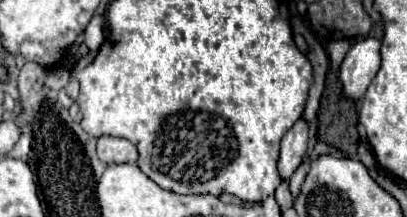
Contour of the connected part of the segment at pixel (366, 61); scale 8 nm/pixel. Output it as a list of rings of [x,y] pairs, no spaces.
[[[367,37],[357,41],[339,69],[339,79],[343,83],[343,93],[349,99],[359,101],[367,91],[369,83],[377,75],[381,67],[381,41],[375,37]]]

